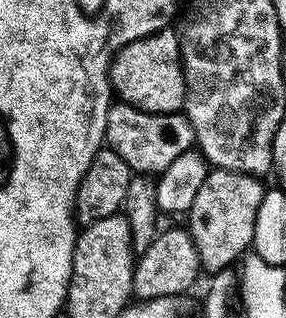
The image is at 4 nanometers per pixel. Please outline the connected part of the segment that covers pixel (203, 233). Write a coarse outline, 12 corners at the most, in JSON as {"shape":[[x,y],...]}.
{"shape":[[213,168],[186,214],[211,275],[249,252],[261,178]]}

